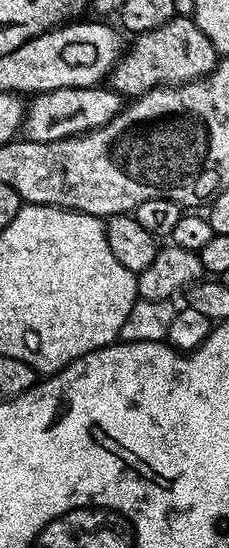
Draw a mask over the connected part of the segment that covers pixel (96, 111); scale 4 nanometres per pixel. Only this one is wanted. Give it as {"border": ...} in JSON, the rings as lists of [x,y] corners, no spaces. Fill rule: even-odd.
{"border":[[[64,87],[47,93],[35,93],[26,105],[26,115],[22,119],[21,132],[27,141],[59,141],[65,137],[79,137],[81,133],[104,127],[124,108],[121,93],[115,93],[109,87]]]}

